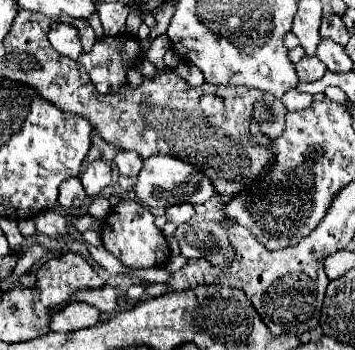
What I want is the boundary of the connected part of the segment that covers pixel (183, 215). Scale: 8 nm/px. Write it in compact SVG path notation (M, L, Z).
M171 205L167 211L165 211L165 217L167 221L175 223L175 225L181 225L181 223L187 223L191 217L193 217L193 205Z

